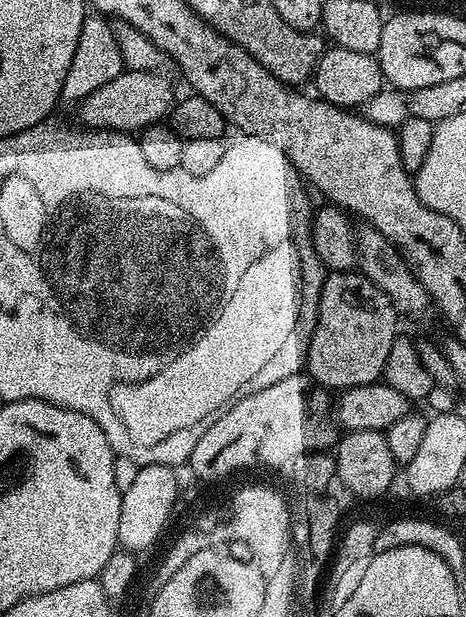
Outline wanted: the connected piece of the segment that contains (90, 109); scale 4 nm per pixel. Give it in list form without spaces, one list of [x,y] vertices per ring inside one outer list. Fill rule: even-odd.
[[[126,69],[115,80],[95,88],[87,97],[81,99],[79,109],[86,127],[96,130],[115,130],[118,132],[140,132],[150,124],[157,124],[170,113],[175,105],[173,86],[165,82],[159,72],[142,72]]]

